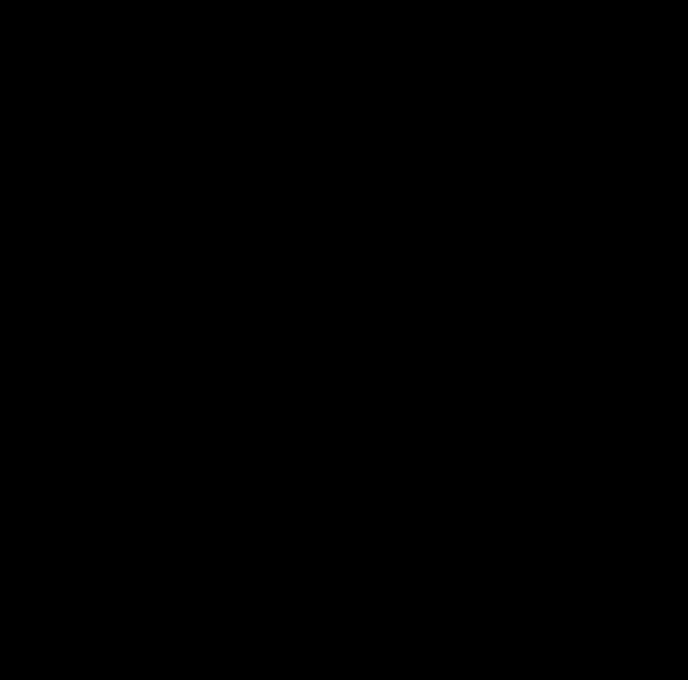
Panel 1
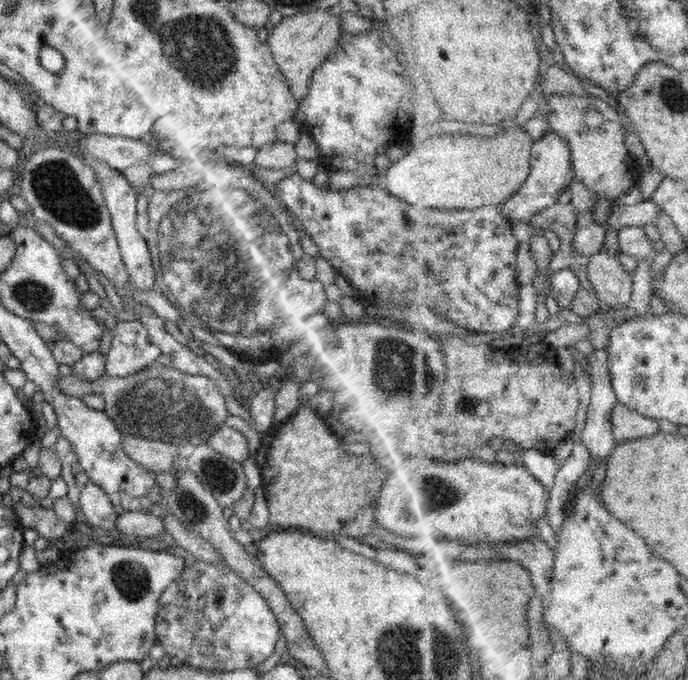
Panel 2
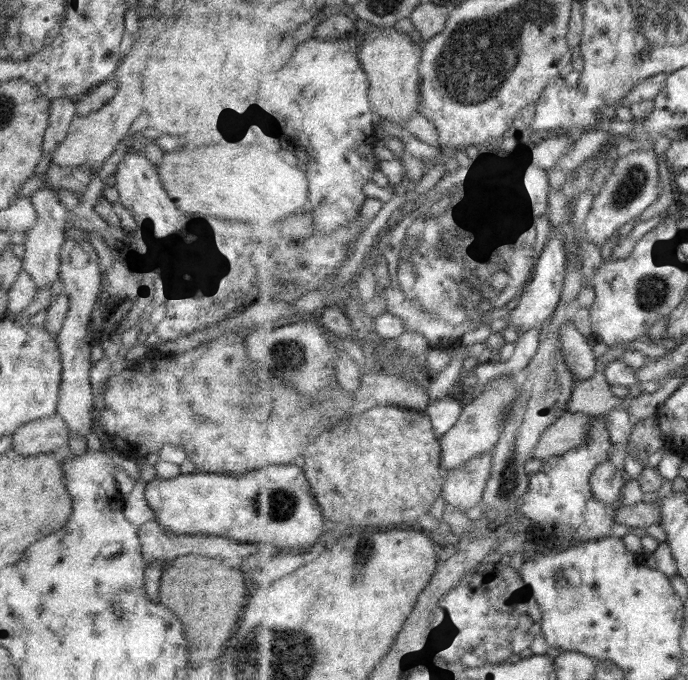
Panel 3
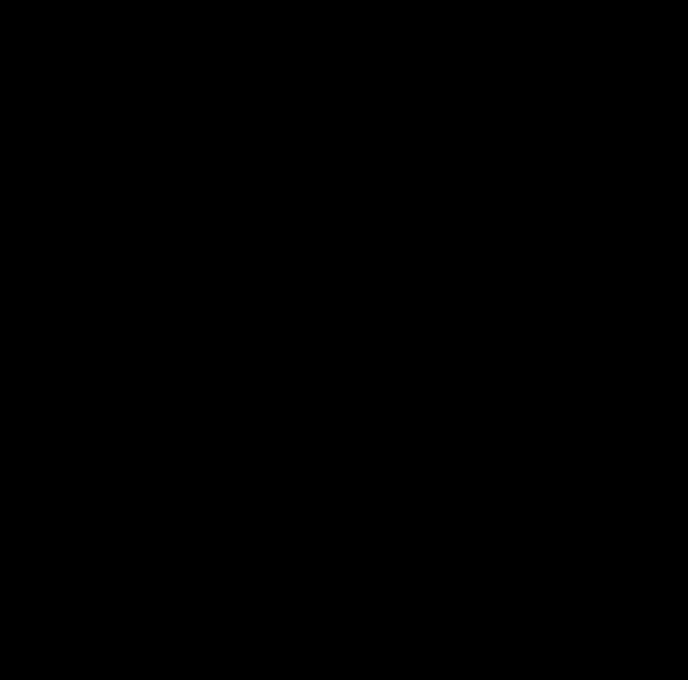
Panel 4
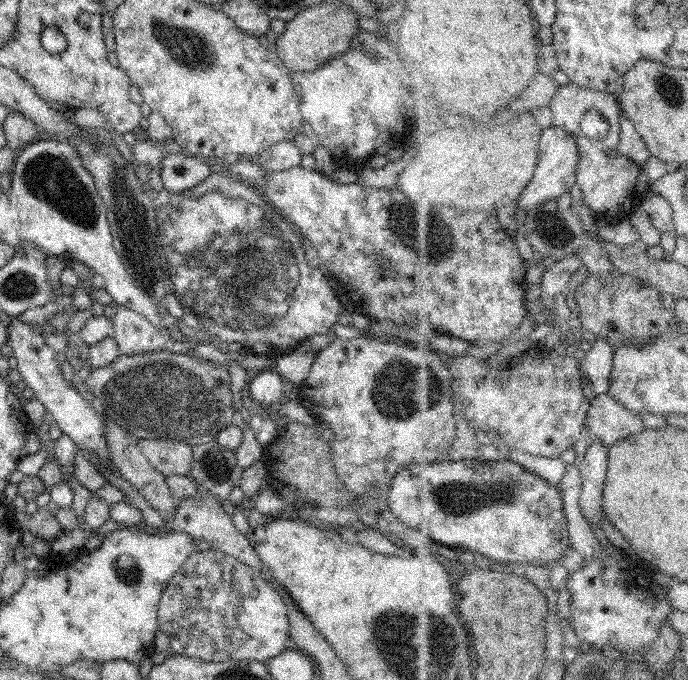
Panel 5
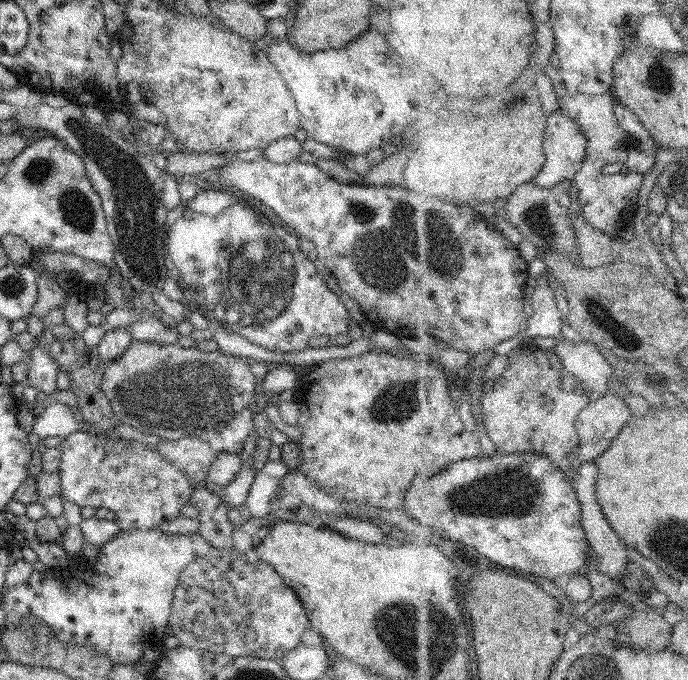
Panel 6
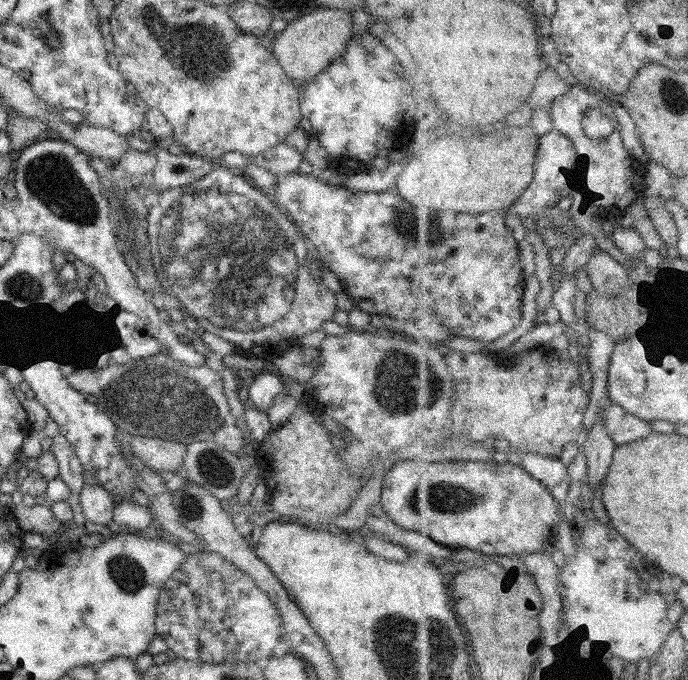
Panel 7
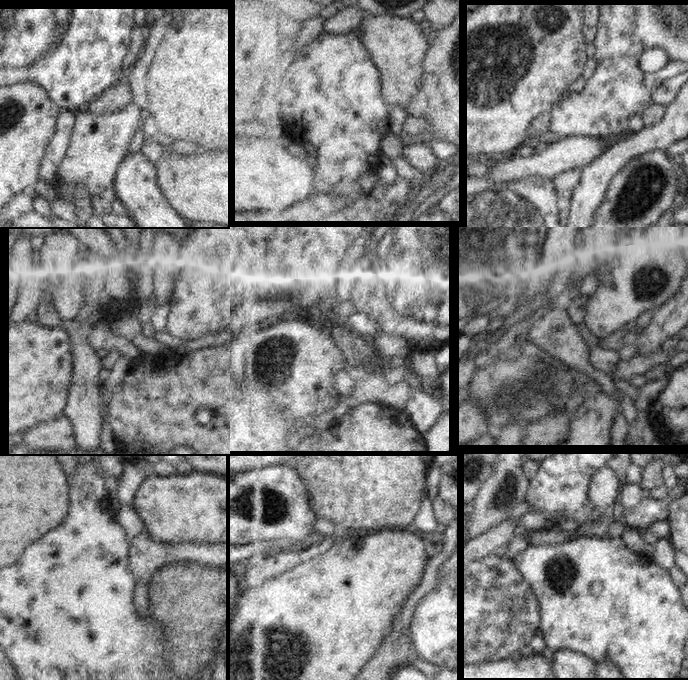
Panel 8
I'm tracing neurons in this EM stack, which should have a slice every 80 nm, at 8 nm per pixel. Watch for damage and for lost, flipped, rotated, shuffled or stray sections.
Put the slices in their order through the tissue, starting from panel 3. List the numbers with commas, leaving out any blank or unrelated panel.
3, 8, 2, 7, 5, 6

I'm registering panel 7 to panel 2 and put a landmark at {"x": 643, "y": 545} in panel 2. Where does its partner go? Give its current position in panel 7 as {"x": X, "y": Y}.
{"x": 646, "y": 550}

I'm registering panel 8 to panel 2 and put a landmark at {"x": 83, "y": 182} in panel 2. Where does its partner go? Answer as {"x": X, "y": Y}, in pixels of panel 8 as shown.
{"x": 619, "y": 182}

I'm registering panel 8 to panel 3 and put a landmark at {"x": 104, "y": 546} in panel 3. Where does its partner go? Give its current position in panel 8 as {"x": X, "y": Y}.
{"x": 96, "y": 548}

